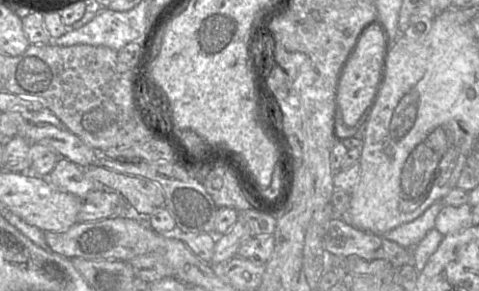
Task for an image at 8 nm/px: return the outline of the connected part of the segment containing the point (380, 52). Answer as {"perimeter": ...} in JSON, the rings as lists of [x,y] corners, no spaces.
{"perimeter":[[[371,28],[359,42],[356,51],[350,58],[337,86],[339,110],[348,126],[358,124],[371,106],[379,84],[384,55],[384,42],[377,28]]]}

